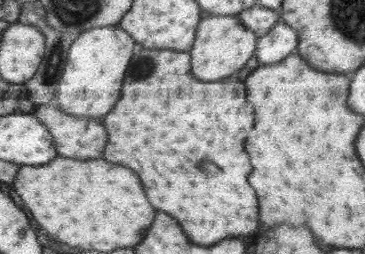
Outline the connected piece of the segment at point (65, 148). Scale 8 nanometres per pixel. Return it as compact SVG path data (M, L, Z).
M54 100L49 101L47 104L35 106L33 115L47 127L58 156L78 160L91 160L91 158L99 158L103 154L103 148L107 144L107 132L105 132L105 126L99 120L101 117L89 118L65 114L58 109L58 105Z

